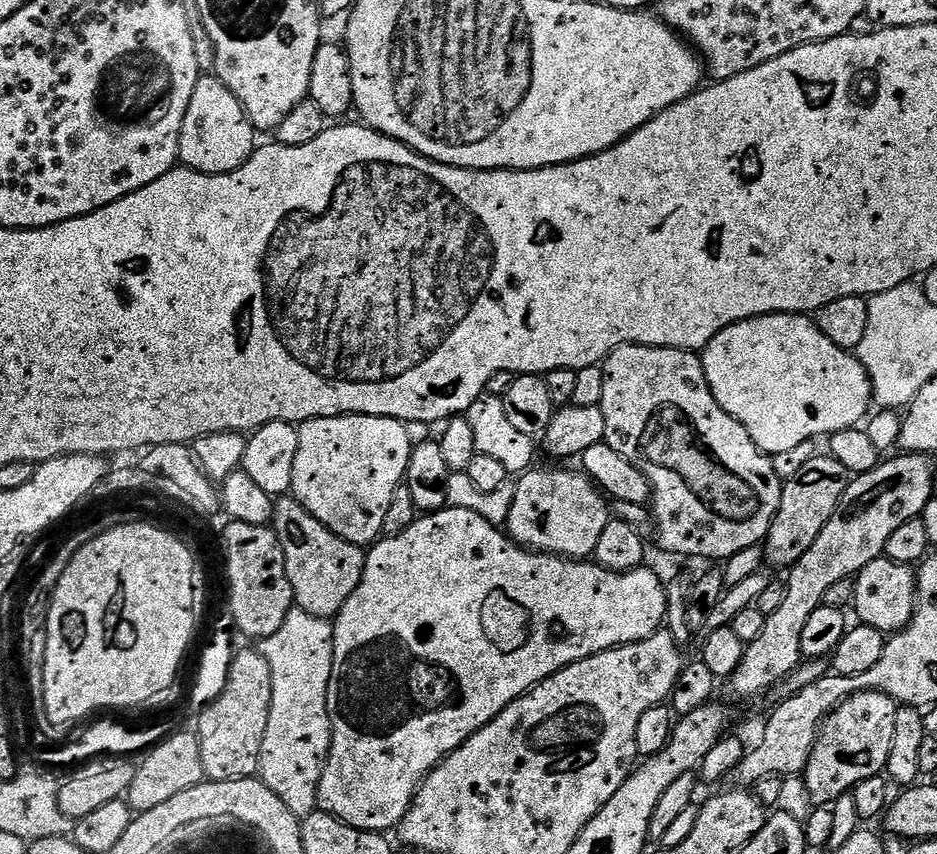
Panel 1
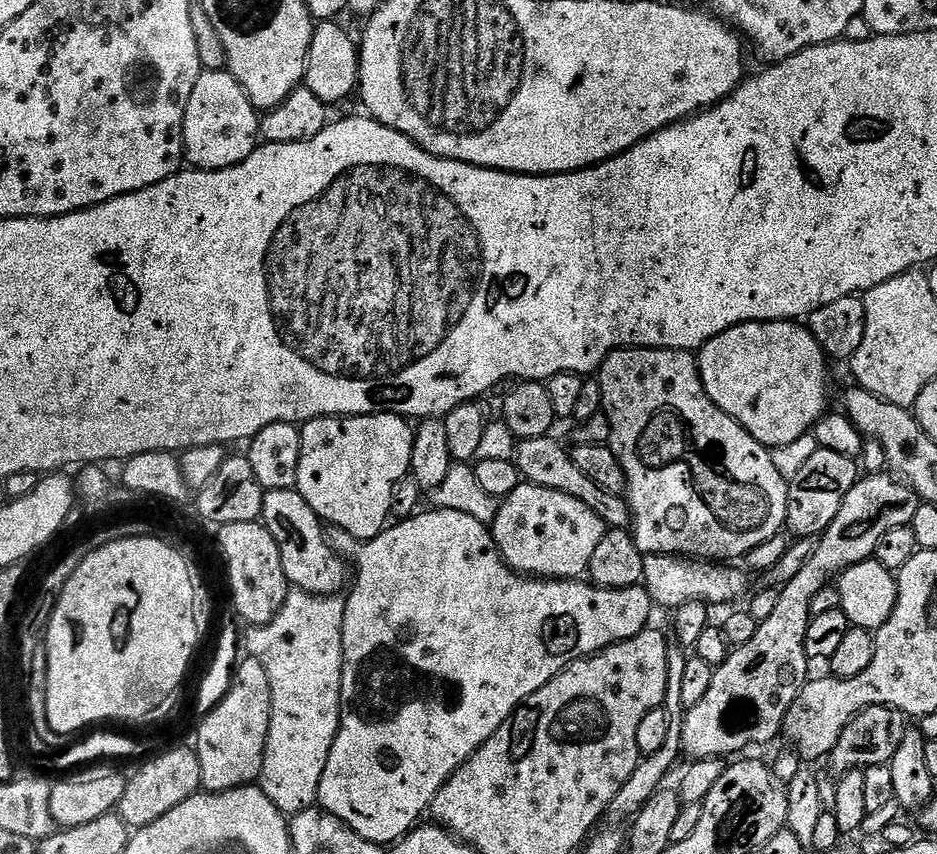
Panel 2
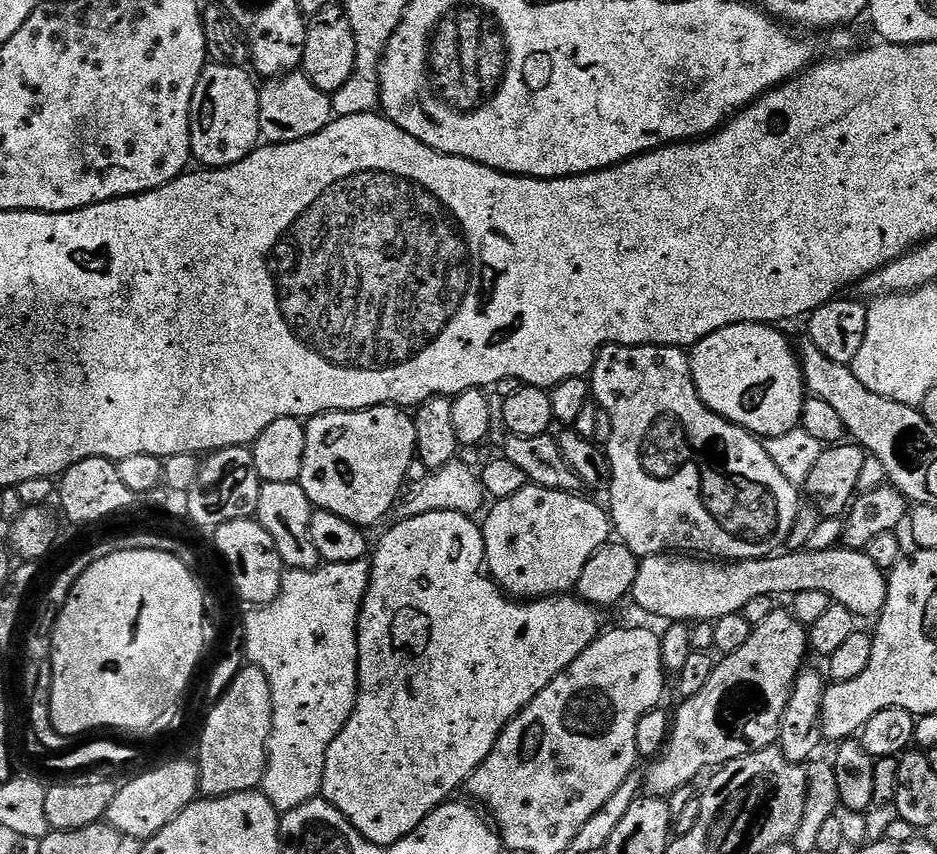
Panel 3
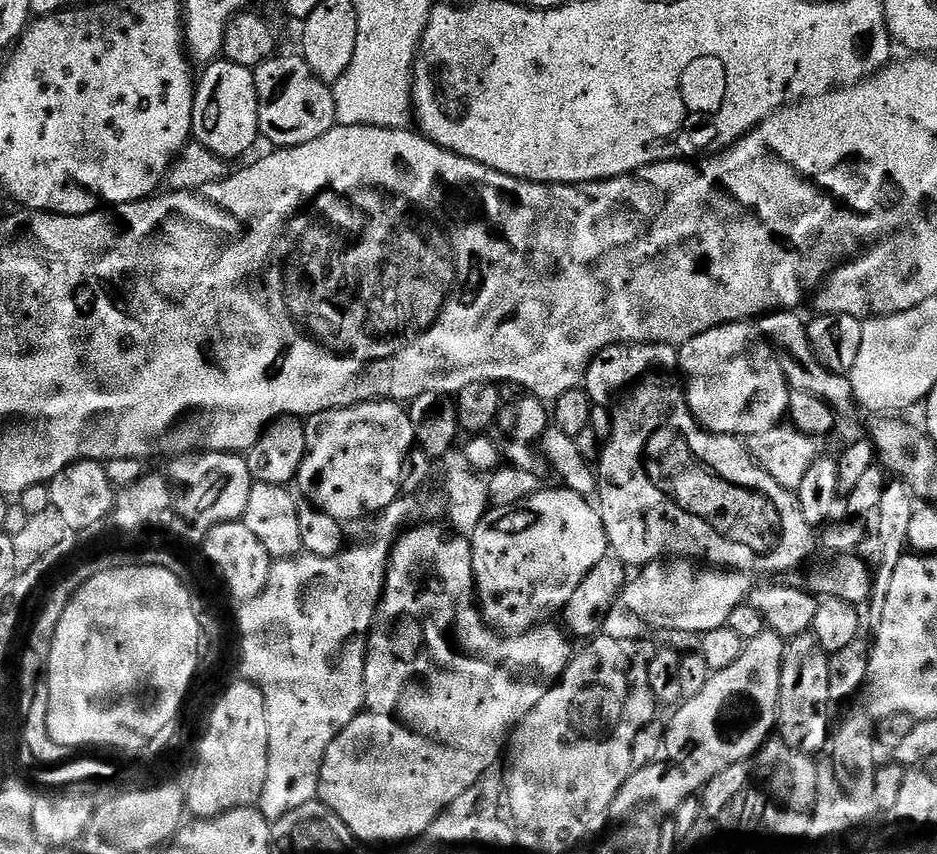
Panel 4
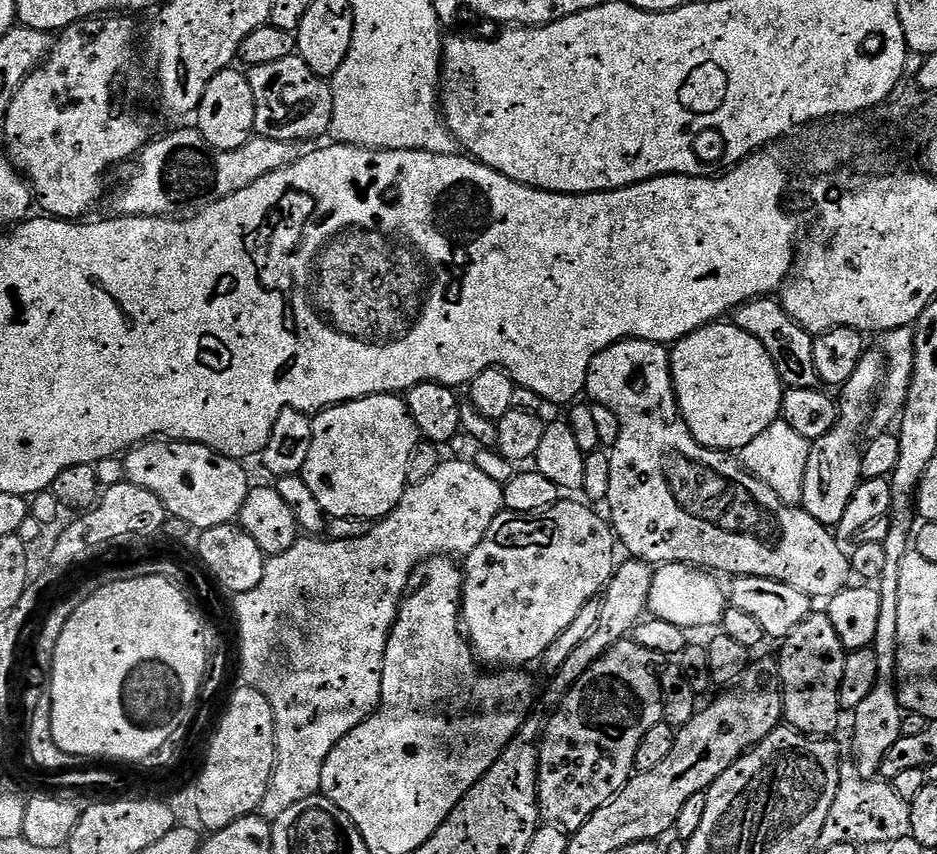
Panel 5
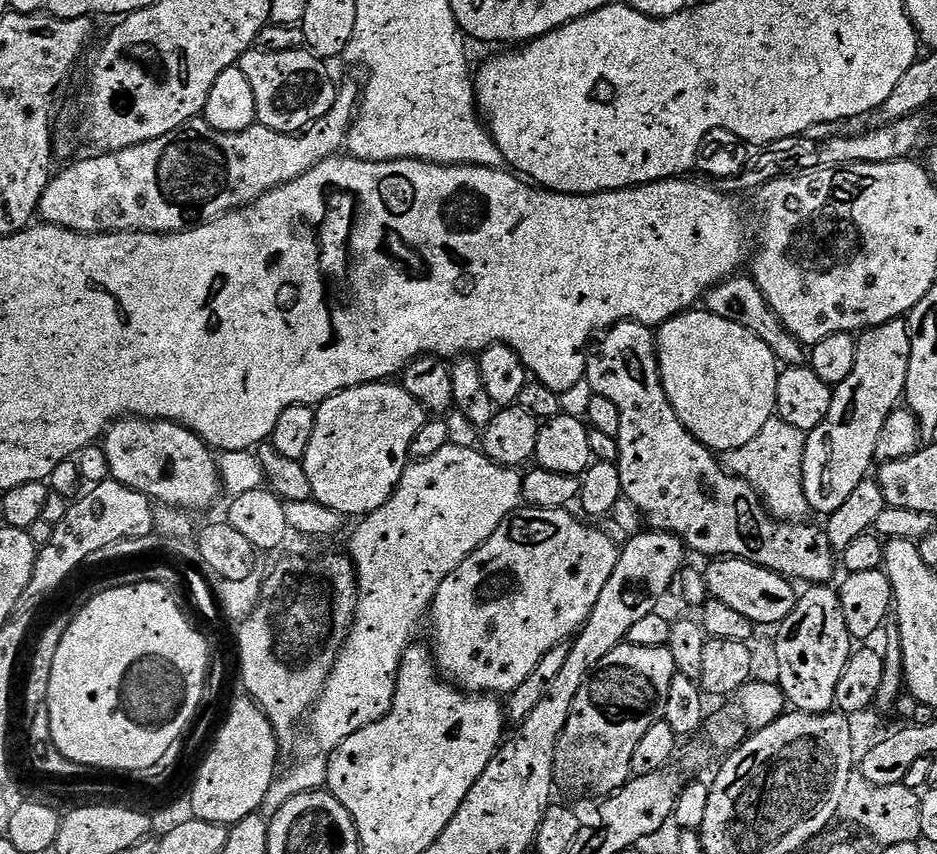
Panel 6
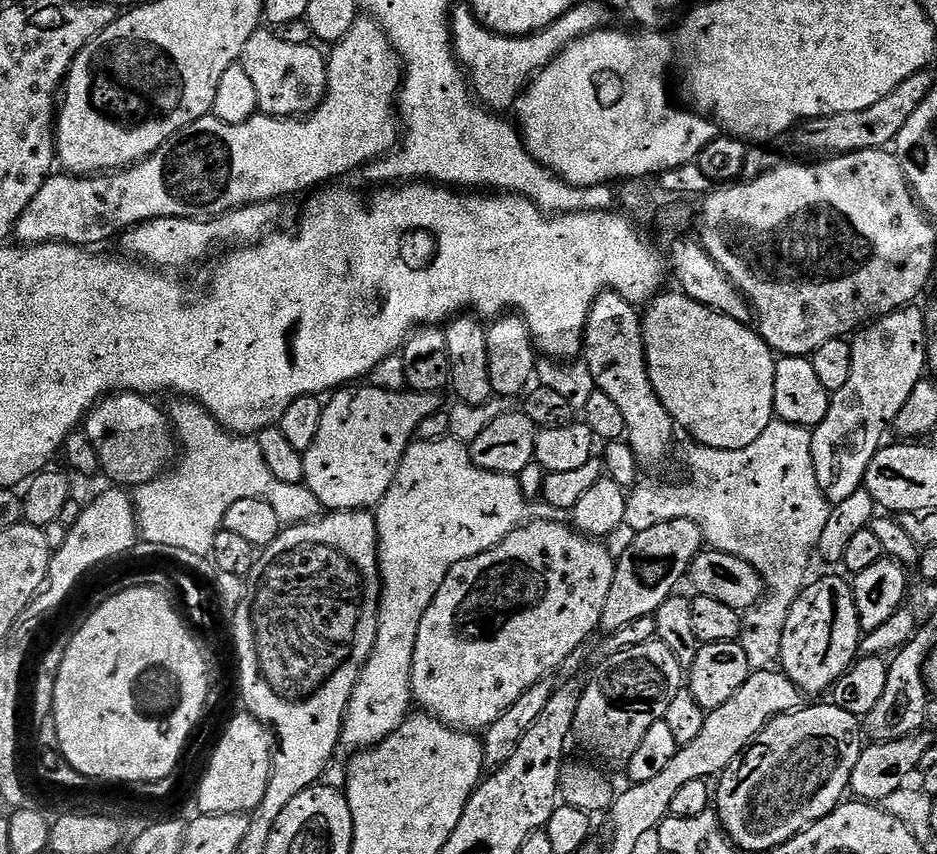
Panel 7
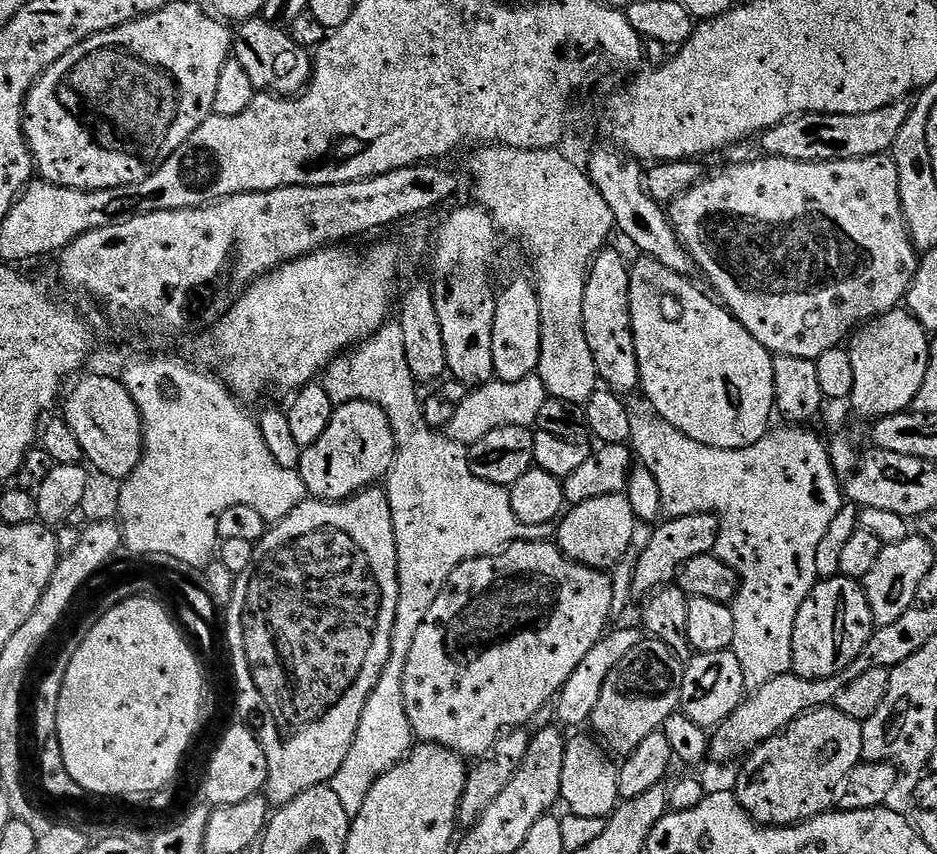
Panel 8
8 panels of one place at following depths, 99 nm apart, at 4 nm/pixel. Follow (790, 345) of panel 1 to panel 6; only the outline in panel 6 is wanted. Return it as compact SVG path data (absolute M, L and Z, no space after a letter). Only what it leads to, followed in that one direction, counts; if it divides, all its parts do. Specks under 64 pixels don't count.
M689 310L670 318L665 324L659 325L655 329L654 335L656 337L656 357L660 363L660 377L662 386L666 390L666 398L674 406L678 418L686 426L689 434L695 440L701 440L713 452L727 454L733 452L738 446L746 446L746 442L750 442L750 438L754 438L758 434L758 430L762 430L762 426L766 426L766 422L770 422L777 415L776 395L782 371L781 365L770 350L770 346L766 346L766 342L762 342L762 338L758 338L758 334L754 334L749 328L744 327L740 321L726 322L726 318L718 318L713 312L707 310Z

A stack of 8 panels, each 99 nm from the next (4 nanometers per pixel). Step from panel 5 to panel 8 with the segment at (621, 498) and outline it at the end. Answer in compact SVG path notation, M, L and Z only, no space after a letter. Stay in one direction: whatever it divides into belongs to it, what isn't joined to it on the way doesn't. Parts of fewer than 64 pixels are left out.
M612 246L597 252L588 269L588 281L582 298L582 322L586 330L586 342L590 342L590 354L594 354L597 377L617 394L635 393L640 387L640 371L630 322L630 264L629 261L624 261Z

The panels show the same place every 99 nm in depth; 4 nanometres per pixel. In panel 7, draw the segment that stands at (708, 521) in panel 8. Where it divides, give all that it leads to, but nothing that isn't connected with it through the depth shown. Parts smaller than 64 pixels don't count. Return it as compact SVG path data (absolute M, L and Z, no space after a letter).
M671 520L655 524L650 526L650 530L635 533L631 539L632 545L624 553L619 553L614 570L614 582L610 586L610 594L606 594L606 606L602 610L600 619L600 628L605 633L622 630L622 626L635 622L637 618L655 616L658 606L662 606L662 602L666 602L666 598L670 598L677 591L676 583L683 576L685 579L689 575L692 561L700 555L706 544L703 532L689 520Z

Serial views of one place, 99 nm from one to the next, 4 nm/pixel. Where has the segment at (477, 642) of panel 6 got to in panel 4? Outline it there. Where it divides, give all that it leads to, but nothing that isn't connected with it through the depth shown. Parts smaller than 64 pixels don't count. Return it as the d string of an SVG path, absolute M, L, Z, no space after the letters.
M563 486L555 487L545 487L541 491L530 494L530 498L526 498L514 506L502 506L501 508L489 507L485 511L484 517L478 522L478 526L471 529L472 569L476 575L474 592L478 597L478 603L485 619L498 630L510 634L526 632L538 624L551 621L553 619L552 615L555 612L556 615L563 613L566 602L570 602L570 597L573 596L574 590L578 590L578 586L582 586L582 578L586 578L586 574L590 574L590 570L594 570L594 566L598 566L598 562L602 562L602 558L609 555L610 545L608 543L608 535L606 534L606 526L604 525L604 519L600 517L597 505L591 499L582 497L576 492L571 492L569 488Z

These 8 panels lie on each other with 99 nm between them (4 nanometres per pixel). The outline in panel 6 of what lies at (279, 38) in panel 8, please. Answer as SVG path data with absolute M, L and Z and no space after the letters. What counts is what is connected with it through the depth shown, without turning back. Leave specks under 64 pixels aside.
M253 46L246 54L242 54L239 67L246 78L250 78L250 90L254 90L254 106L256 119L264 128L299 134L309 128L318 118L322 118L330 111L336 101L338 91L337 81L332 81L328 68L323 59L311 50L303 47L272 52L270 48Z

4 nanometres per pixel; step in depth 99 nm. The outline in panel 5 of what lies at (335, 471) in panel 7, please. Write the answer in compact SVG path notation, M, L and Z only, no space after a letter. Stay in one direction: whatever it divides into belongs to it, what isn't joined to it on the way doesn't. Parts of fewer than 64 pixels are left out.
M377 392L374 396L346 400L315 413L310 454L304 463L302 475L306 486L310 486L310 494L318 498L318 506L322 506L329 517L383 518L395 510L397 502L404 497L404 489L409 487L408 467L417 441L416 423L403 395Z

